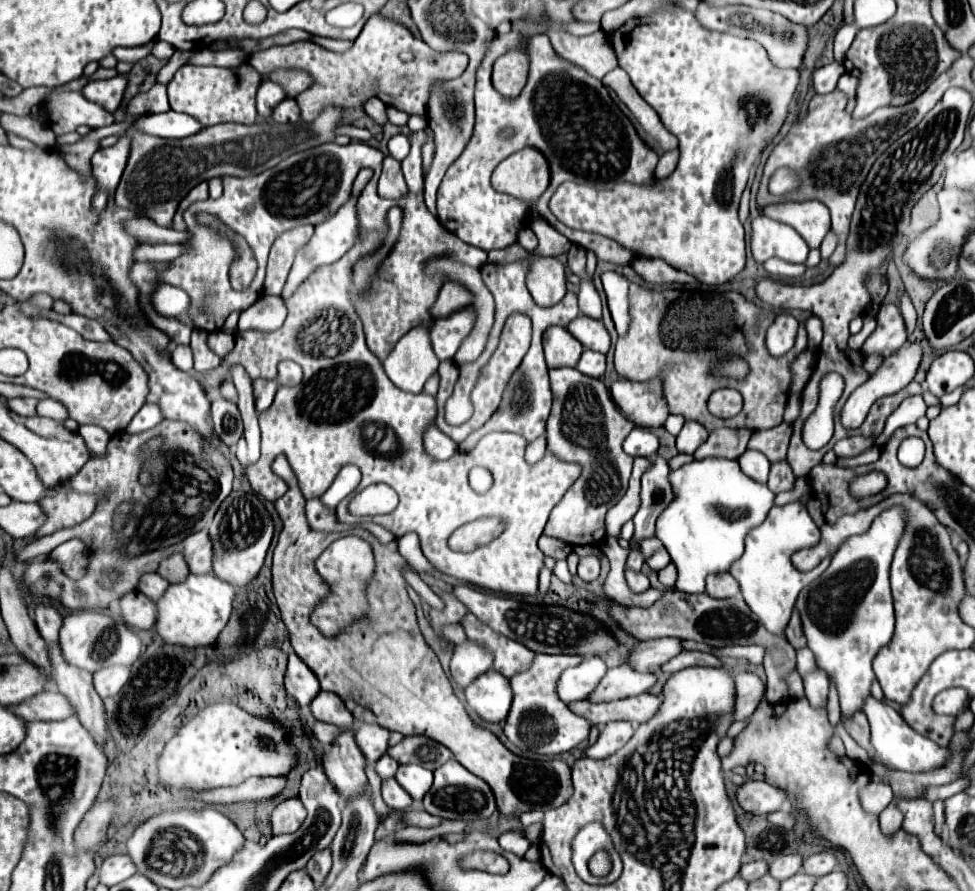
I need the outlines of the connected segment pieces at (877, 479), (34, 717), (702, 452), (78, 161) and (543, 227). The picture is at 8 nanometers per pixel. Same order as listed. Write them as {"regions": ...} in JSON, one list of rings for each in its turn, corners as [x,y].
{"regions":[[[[871,471],[867,475],[855,477],[849,485],[850,493],[855,499],[877,495],[887,487],[887,477],[881,471]]],[[[55,689],[43,691],[19,703],[17,707],[11,707],[11,711],[21,715],[21,719],[27,719],[29,723],[31,721],[59,721],[59,719],[67,719],[75,715],[75,709],[71,707],[71,703],[67,703],[67,697]]],[[[751,427],[713,429],[709,433],[709,439],[693,453],[693,457],[695,459],[705,459],[705,457],[739,459],[745,453],[747,441],[751,439],[753,433],[755,433],[755,429],[751,429]]],[[[125,119],[123,123],[113,123],[109,127],[91,130],[80,141],[71,145],[61,146],[58,148],[58,151],[69,167],[77,169],[83,175],[89,175],[91,173],[91,163],[89,161],[91,161],[91,155],[99,149],[99,141],[103,137],[115,135],[115,133],[119,133],[123,129],[129,129],[129,125],[131,125],[131,121]]],[[[537,217],[531,221],[531,229],[539,239],[539,247],[533,251],[535,255],[545,255],[545,257],[557,257],[561,253],[567,253],[571,247],[571,241],[561,235],[557,229],[553,229],[543,217]]]]}

